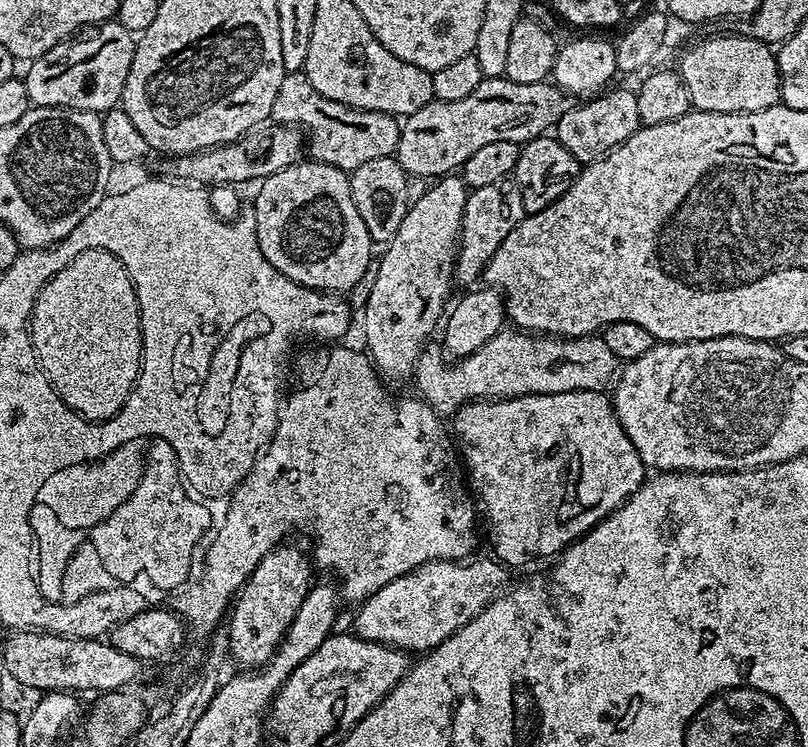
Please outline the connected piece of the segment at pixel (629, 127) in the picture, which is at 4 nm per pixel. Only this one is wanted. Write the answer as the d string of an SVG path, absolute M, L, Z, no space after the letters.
M631 87L615 88L608 90L613 92L593 95L596 97L585 104L577 103L569 112L562 114L562 118L556 123L556 139L562 146L566 146L566 150L570 150L570 154L574 154L581 165L600 160L607 152L626 142L626 138L630 138L642 126L638 118L638 98L635 91Z

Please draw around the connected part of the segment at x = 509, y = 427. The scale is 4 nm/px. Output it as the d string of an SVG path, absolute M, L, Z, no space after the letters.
M603 391L563 392L562 394L534 394L533 396L515 396L509 400L470 400L451 417L450 432L458 445L466 480L474 493L474 503L482 517L482 524L488 527L488 540L492 543L495 559L505 566L528 564L531 560L540 560L543 556L555 557L569 544L585 536L598 522L607 518L615 508L620 508L640 488L646 479L646 469L634 442L626 434L622 422L616 417L612 401Z

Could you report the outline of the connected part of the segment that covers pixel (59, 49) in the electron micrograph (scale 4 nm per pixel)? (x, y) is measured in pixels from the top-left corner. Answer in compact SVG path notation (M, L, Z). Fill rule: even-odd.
M105 22L81 31L79 34L63 40L46 54L27 65L28 76L23 77L28 91L29 101L38 108L73 108L83 112L103 114L121 103L126 86L126 74L130 74L130 62L134 58L137 41L133 33L121 24Z

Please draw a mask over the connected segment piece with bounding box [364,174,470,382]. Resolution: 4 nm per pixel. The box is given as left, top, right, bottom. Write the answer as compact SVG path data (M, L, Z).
M456 174L441 176L429 183L426 194L422 194L418 202L409 203L406 218L402 218L402 226L398 226L398 234L387 241L385 248L388 249L375 265L372 289L364 300L364 340L368 343L367 355L385 381L404 380L407 376L409 379L421 363L420 351L424 343L431 338L435 328L437 331L441 327L442 317L450 304L448 295L454 285L462 214L466 210L469 191L468 185Z

